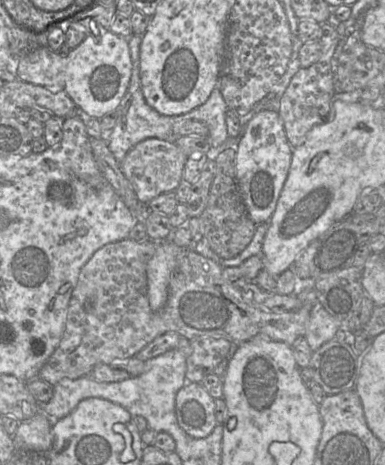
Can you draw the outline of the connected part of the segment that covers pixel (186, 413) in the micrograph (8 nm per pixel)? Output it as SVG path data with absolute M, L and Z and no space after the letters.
M186 382L177 392L175 414L180 427L194 438L207 437L218 424L215 399L197 382Z

